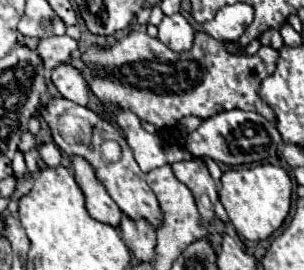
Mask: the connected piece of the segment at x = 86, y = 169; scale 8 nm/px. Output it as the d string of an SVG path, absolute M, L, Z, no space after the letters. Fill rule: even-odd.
M72 156L70 160L72 160L74 178L76 178L80 190L84 192L86 208L88 208L90 216L96 218L98 222L104 222L104 224L110 224L110 226L118 226L120 218L122 218L122 212L114 204L114 200L110 198L110 194L104 188L104 184L98 180L94 166L82 156Z

